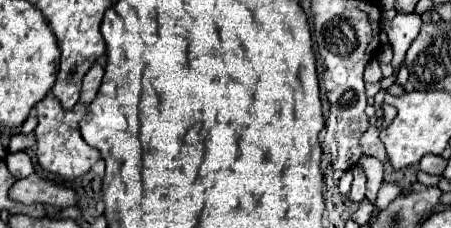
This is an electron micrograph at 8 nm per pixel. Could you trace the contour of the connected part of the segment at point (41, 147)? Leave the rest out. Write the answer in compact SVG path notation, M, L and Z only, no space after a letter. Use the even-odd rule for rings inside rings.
M93 64L91 70L83 78L83 88L81 88L79 102L71 110L67 110L67 112L61 108L59 102L53 102L53 96L43 98L35 106L37 108L37 120L39 120L39 124L35 128L35 136L37 136L37 160L39 160L41 168L47 170L47 172L51 172L53 176L59 176L63 180L77 180L79 176L83 176L85 172L89 172L89 168L101 158L95 148L91 148L91 146L85 144L85 140L81 138L81 132L79 132L79 120L83 118L83 114L87 112L87 106L97 96L101 78L103 78L103 66L101 64Z

